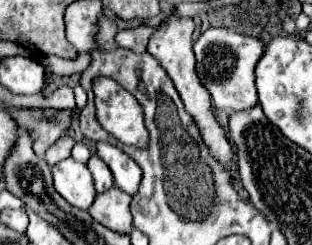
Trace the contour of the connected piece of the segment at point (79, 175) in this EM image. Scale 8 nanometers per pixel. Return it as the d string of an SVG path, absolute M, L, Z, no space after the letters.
M72 157L62 159L52 167L54 187L56 191L74 207L88 209L96 197L96 189L92 183L92 175L88 167Z

